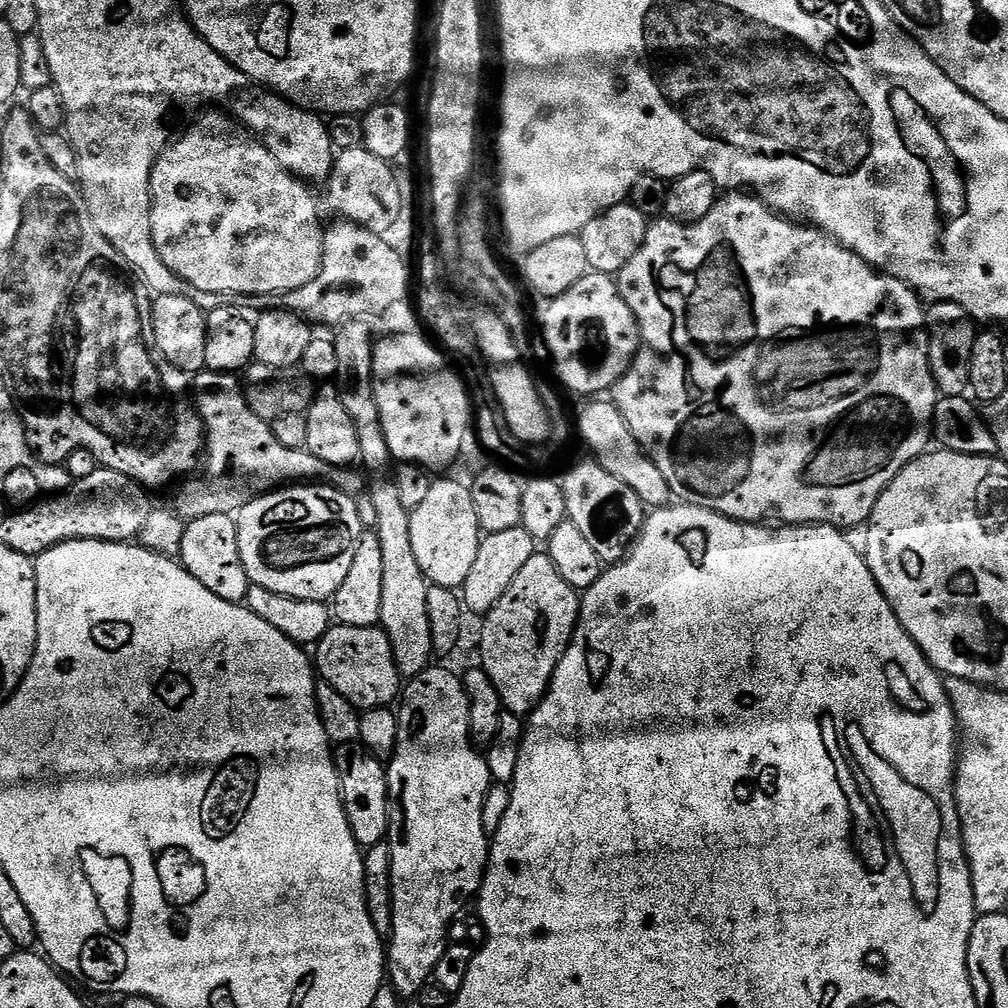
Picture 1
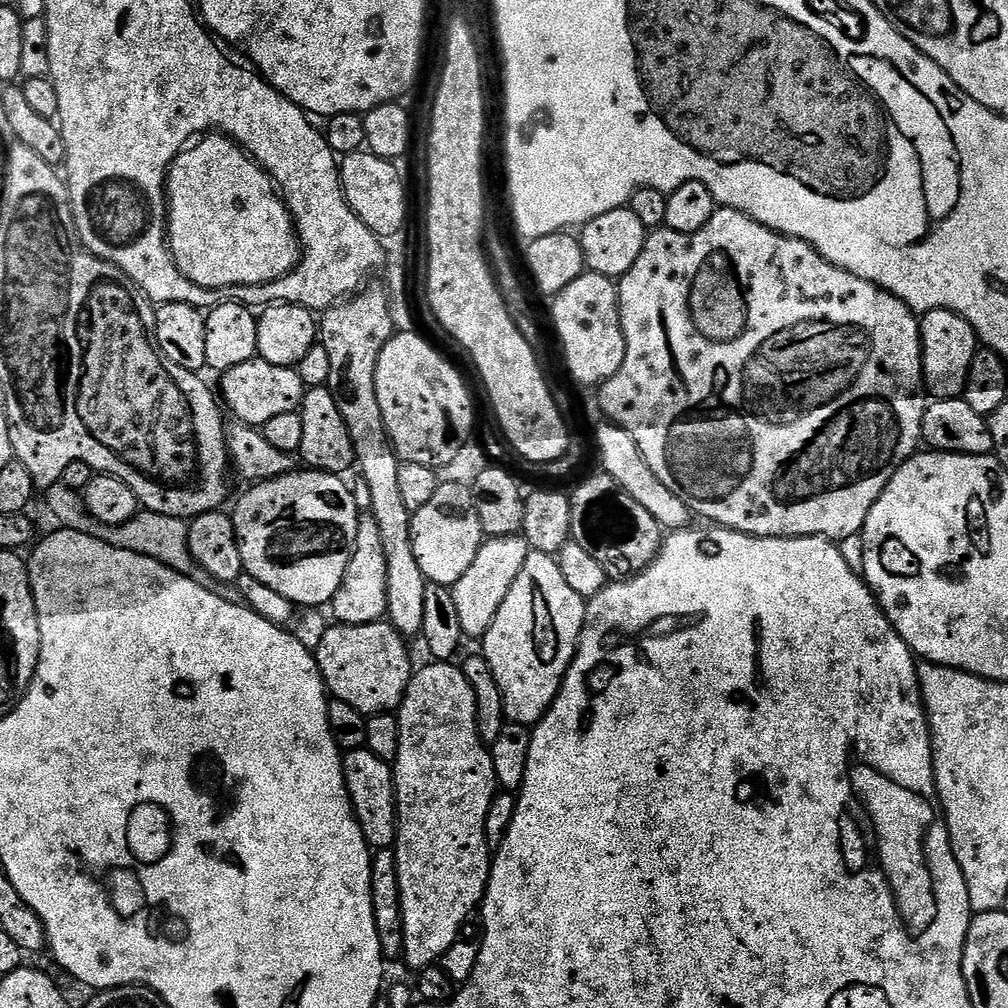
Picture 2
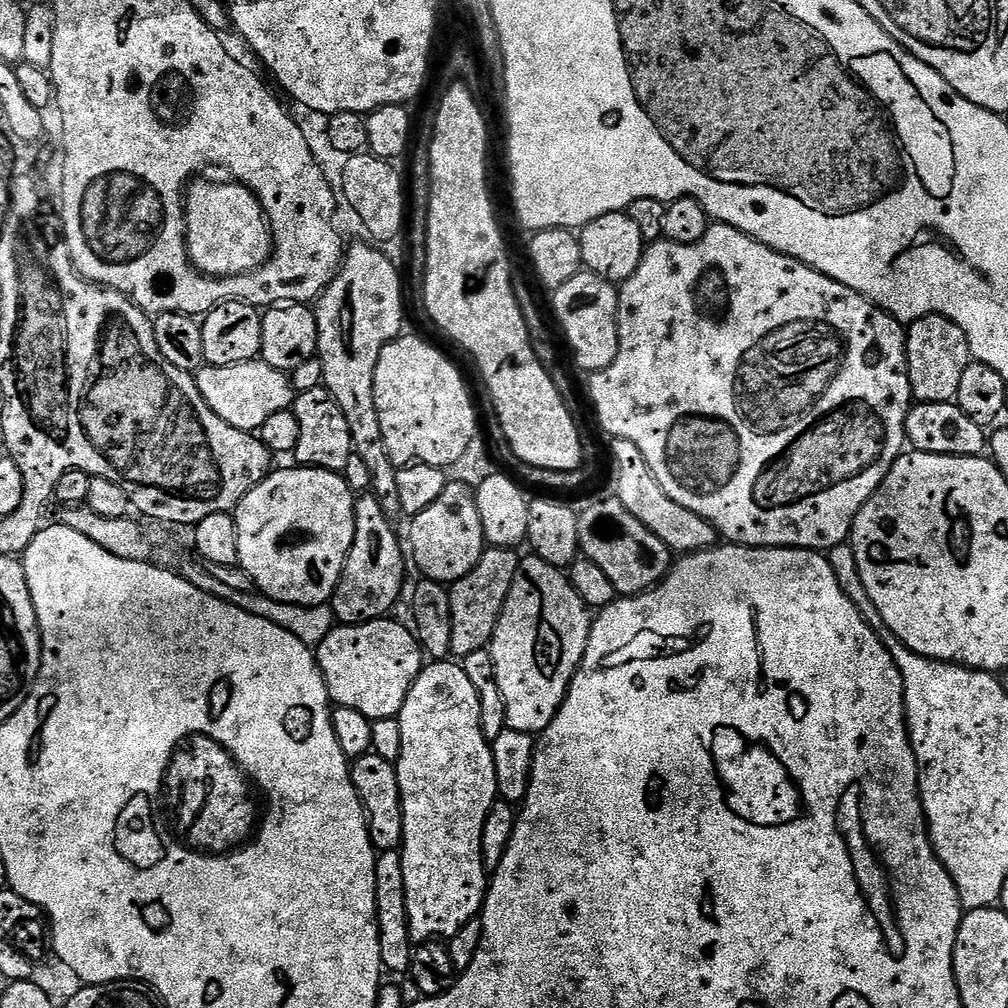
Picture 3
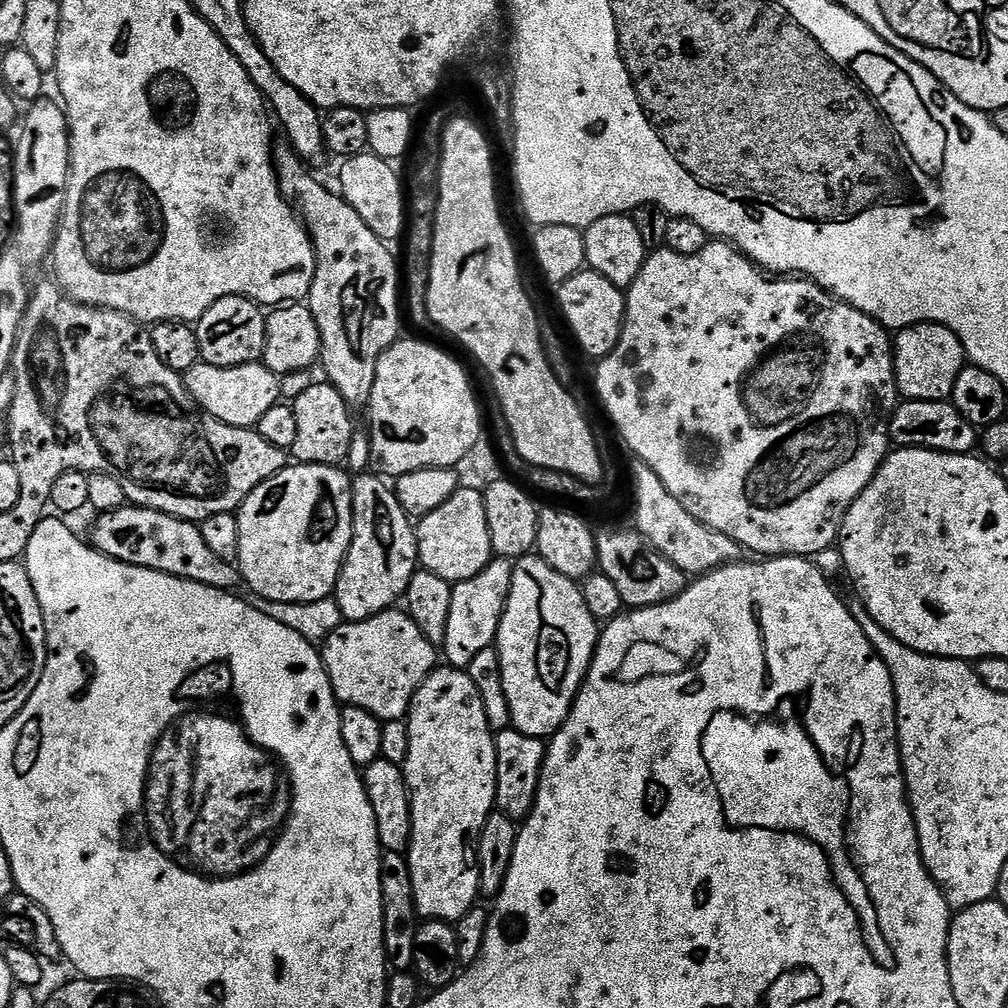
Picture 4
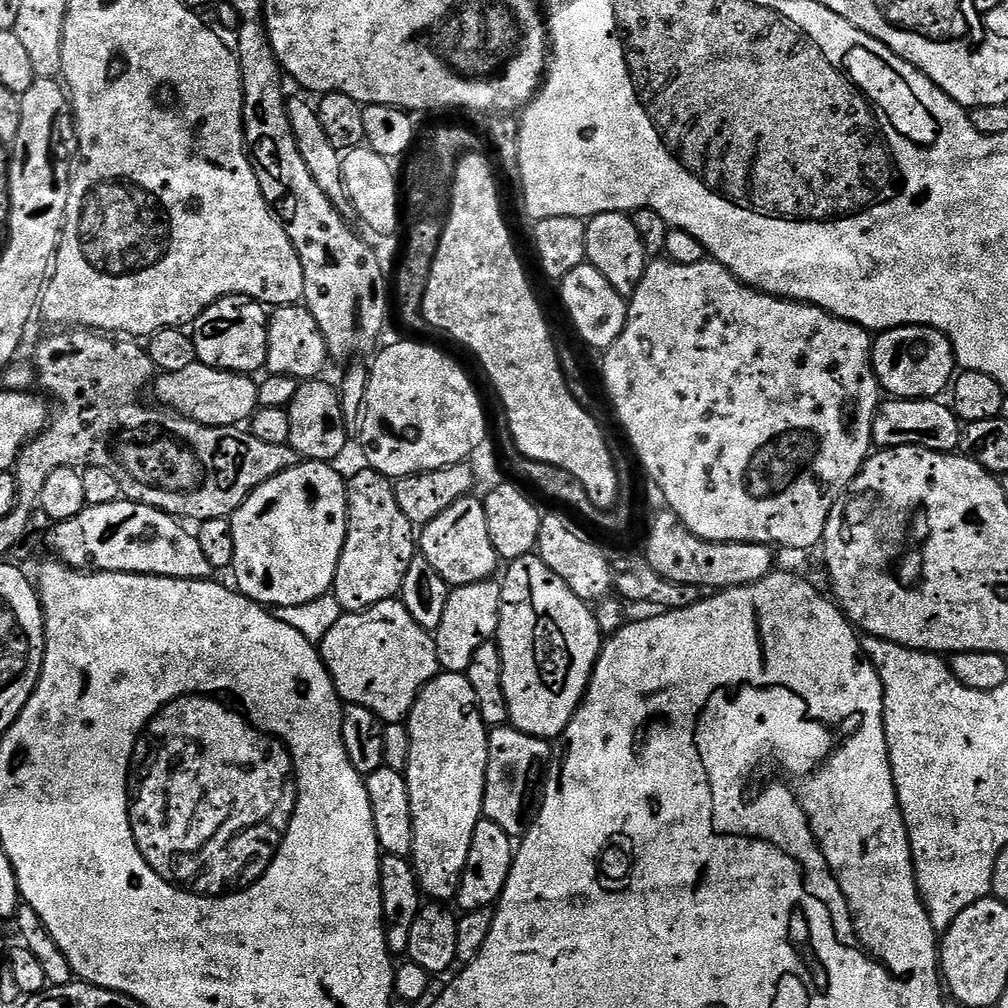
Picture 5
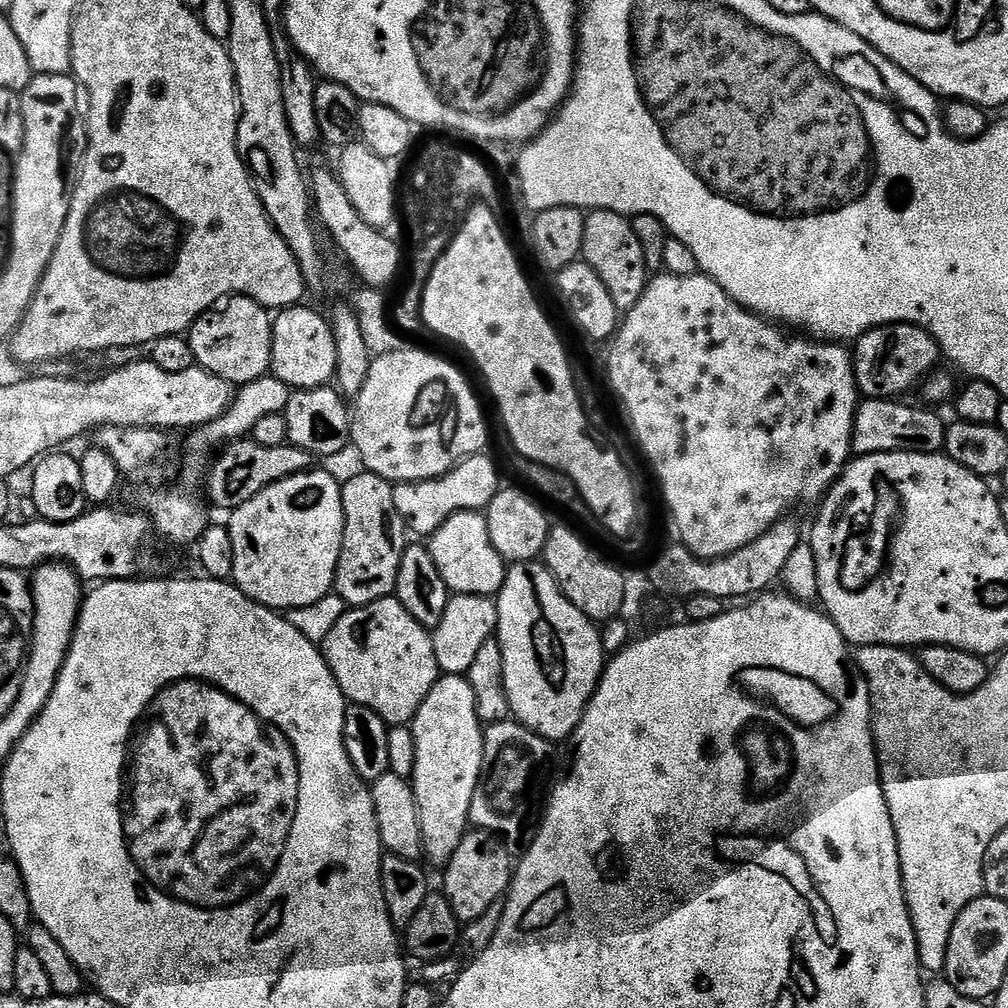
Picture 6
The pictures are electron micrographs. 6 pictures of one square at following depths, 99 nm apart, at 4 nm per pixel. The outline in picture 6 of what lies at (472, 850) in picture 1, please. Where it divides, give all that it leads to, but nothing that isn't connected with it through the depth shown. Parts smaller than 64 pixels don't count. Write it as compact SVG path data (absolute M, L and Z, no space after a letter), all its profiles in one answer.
M441 675L434 690L426 694L426 702L418 710L411 725L416 747L416 765L410 781L420 815L420 833L424 839L423 855L432 864L447 865L448 860L458 850L464 833L469 831L470 802L474 802L474 790L480 781L480 771L484 761L484 728L476 713L474 690L464 676Z

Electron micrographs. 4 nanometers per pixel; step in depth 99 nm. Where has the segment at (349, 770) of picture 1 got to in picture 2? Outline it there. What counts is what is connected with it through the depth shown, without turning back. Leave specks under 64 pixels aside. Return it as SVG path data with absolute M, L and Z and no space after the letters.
M365 747L344 752L342 759L352 809L369 848L392 848L396 843L396 778L393 765Z

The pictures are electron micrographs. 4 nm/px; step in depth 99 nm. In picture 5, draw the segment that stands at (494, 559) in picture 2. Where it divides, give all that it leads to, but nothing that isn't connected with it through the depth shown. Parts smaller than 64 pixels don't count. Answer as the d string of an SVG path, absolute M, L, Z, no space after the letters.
M489 578L482 582L462 584L449 591L446 611L442 613L442 622L434 633L438 662L443 671L467 673L475 652L499 633L502 590L500 584L494 581Z

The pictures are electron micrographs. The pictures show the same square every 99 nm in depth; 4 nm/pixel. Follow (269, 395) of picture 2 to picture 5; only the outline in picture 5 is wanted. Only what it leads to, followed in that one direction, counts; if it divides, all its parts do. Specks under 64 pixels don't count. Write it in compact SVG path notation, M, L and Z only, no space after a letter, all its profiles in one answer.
M202 363L186 366L186 370L160 372L155 377L156 396L165 409L177 416L185 416L208 428L230 428L251 421L260 404L260 389L251 375L243 372L227 372Z

